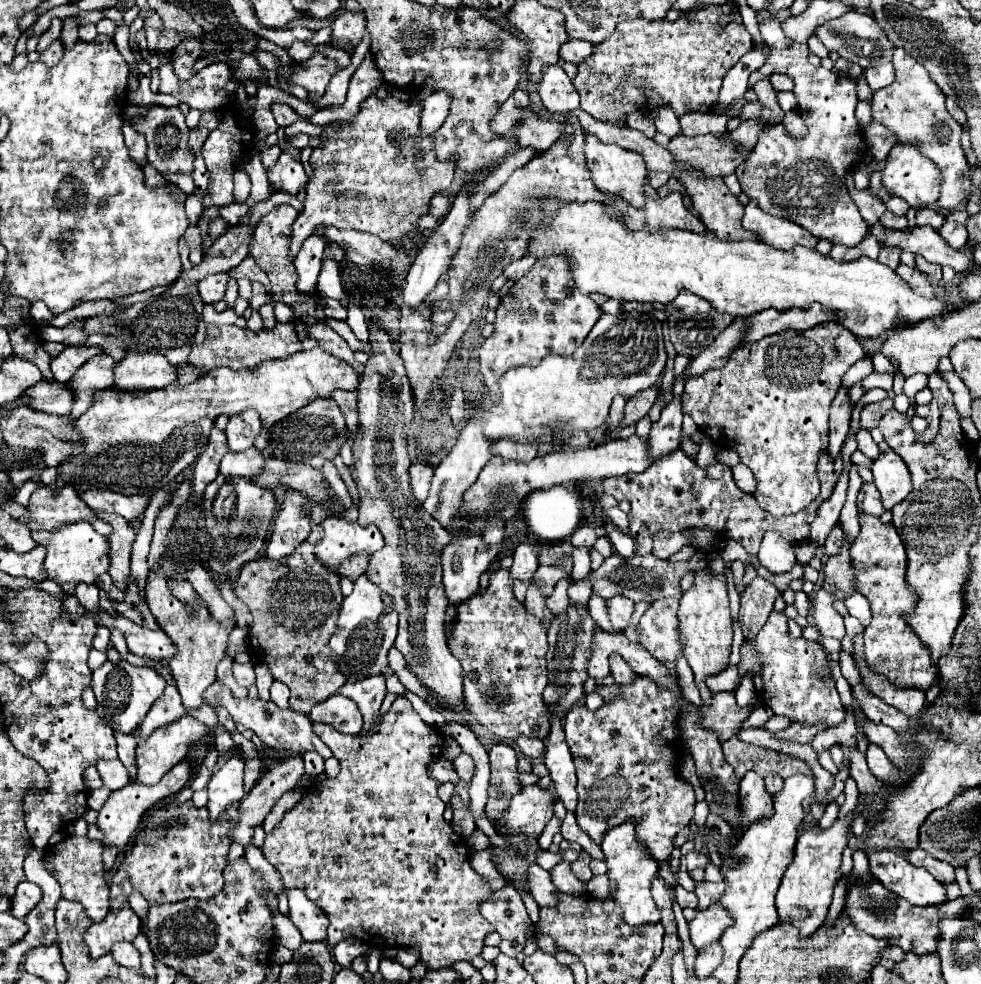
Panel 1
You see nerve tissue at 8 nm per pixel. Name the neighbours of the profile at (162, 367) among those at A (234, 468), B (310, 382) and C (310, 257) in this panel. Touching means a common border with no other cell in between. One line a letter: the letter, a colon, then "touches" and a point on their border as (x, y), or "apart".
A: apart
B: touches (142, 392)
C: apart

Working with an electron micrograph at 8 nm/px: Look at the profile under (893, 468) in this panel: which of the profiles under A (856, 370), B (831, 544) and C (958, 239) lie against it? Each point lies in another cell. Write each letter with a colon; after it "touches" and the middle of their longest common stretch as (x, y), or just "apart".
A: apart
B: apart
C: apart

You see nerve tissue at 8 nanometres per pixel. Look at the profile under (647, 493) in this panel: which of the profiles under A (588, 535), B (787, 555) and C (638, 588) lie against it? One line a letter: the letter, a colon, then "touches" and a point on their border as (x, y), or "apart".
A: apart
B: touches (780, 535)
C: touches (643, 554)

